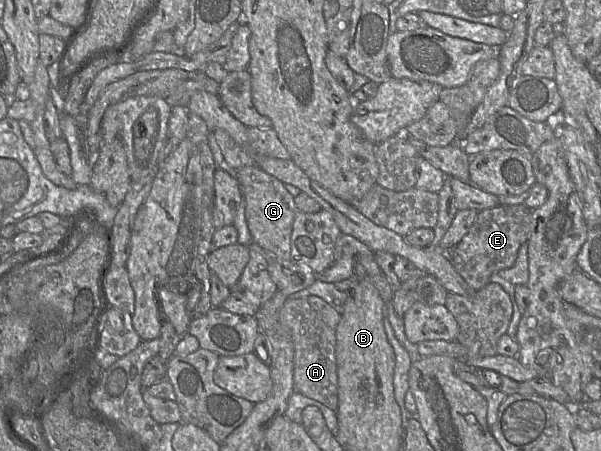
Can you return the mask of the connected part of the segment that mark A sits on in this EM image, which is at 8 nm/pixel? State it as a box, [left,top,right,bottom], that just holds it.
[280,296,341,412]

